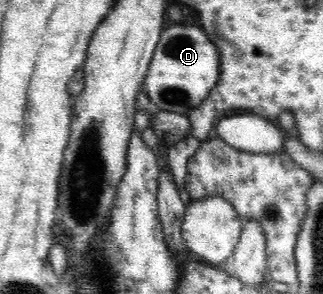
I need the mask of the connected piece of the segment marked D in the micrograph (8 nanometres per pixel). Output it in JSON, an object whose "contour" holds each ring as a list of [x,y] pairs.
{"contour":[[[175,22],[162,31],[142,89],[146,90],[144,93],[148,93],[148,99],[161,110],[188,117],[192,107],[198,108],[198,104],[202,104],[210,96],[210,92],[218,84],[218,76],[220,76],[218,45],[212,42],[208,33],[202,27],[196,26],[196,23]]]}

